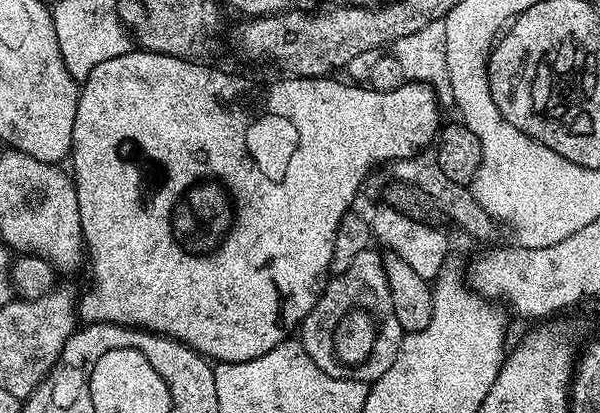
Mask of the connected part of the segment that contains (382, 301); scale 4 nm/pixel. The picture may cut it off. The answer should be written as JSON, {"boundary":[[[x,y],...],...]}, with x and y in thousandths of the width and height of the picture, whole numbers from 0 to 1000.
{"boundary":[[[627,600],[598,610],[577,659],[548,671],[537,717],[497,792],[497,826],[510,843],[517,872],[523,872],[530,891],[537,891],[537,901],[577,920],[597,920],[603,930],[630,923],[637,901],[643,901],[643,891],[657,881],[657,862],[663,862],[673,811],[673,797],[663,785],[663,765],[657,765],[657,726],[650,717],[650,688],[643,678],[640,627],[635,608]]]}

